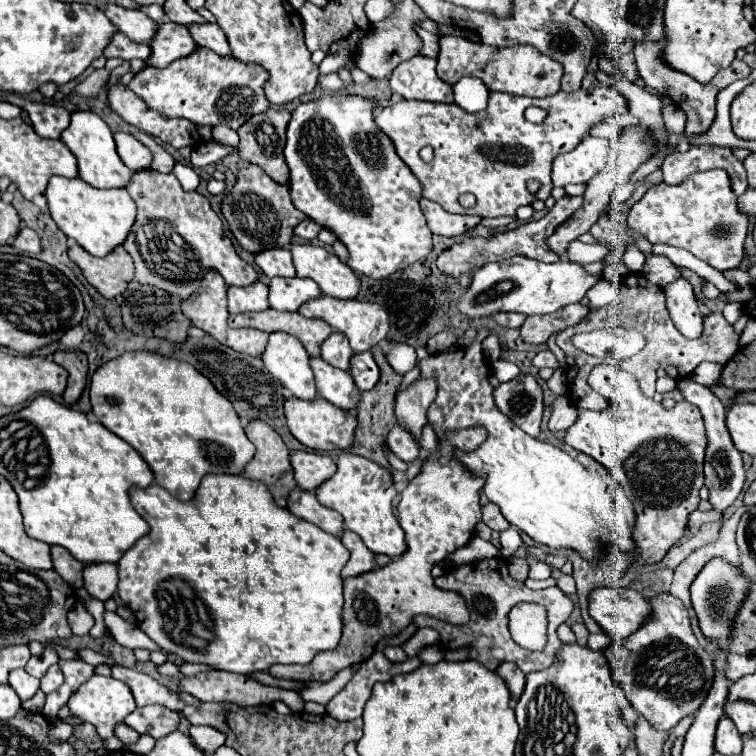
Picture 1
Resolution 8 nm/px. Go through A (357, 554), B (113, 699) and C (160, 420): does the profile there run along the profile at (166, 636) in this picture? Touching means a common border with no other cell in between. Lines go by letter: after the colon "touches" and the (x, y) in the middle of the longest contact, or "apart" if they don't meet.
A: touches (348, 557)
B: apart
C: touches (197, 486)

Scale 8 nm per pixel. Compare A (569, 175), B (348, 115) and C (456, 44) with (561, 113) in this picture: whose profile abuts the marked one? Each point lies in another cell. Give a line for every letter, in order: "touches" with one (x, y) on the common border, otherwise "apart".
A: touches (561, 154)
B: touches (397, 154)
C: touches (524, 95)

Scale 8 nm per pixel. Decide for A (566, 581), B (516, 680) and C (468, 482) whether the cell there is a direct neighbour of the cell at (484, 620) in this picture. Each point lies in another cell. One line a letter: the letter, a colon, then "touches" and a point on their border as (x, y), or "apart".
A: touches (561, 590)
B: touches (513, 663)
C: touches (462, 598)

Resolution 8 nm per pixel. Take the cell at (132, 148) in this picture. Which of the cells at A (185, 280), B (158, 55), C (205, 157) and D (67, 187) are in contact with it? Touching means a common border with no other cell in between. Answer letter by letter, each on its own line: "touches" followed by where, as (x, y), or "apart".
A: touches (143, 168)
B: apart
C: apart
D: apart

